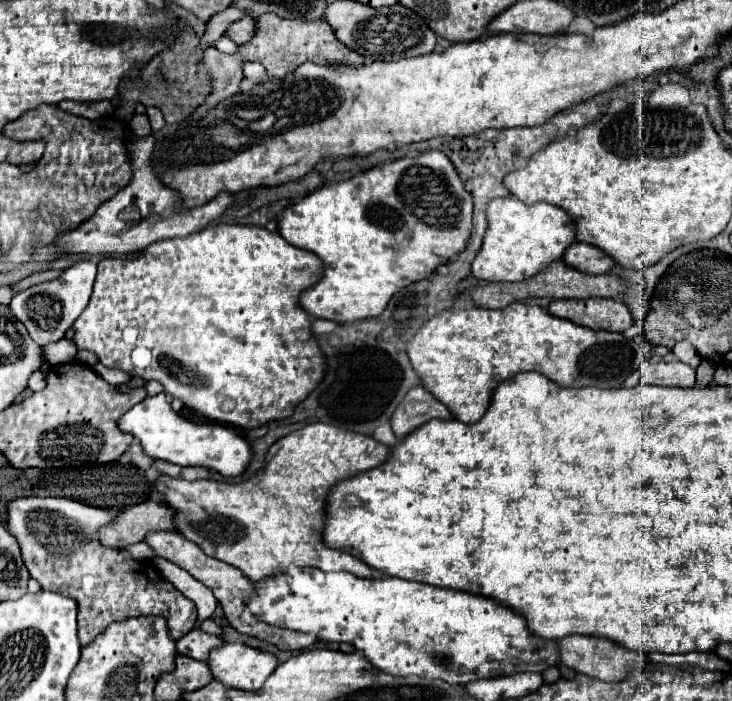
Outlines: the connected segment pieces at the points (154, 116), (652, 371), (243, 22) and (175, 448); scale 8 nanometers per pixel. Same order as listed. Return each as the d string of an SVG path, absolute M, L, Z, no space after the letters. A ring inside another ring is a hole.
M148 107L146 109L146 115L150 117L150 123L152 123L152 131L156 133L156 131L160 131L162 127L164 127L164 117L162 117L162 113L160 113L160 109L156 109L156 107Z
M650 361L642 367L642 383L658 387L694 387L696 371L680 361Z
M242 17L240 21L234 21L226 27L226 37L230 37L236 45L246 43L248 37L254 33L254 21L252 17Z
M148 395L144 401L136 403L128 413L118 419L118 427L124 433L134 435L134 439L142 445L144 453L152 459L170 461L176 465L200 465L210 467L224 477L238 477L250 463L252 449L250 443L240 437L232 427L216 425L216 423L190 423L178 413L172 411L168 395Z

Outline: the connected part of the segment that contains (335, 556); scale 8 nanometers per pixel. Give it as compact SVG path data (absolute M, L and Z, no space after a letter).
M310 423L290 435L278 439L264 457L264 467L252 475L248 481L228 483L228 481L214 481L214 479L174 479L168 475L160 475L154 483L154 489L164 497L164 503L172 509L174 507L174 531L182 537L196 543L206 555L214 555L234 567L238 567L244 575L252 581L264 579L266 575L286 571L290 563L298 567L318 567L322 571L350 571L360 577L370 577L368 565L358 561L356 557L322 547L322 513L326 503L328 489L344 479L352 477L364 469L378 467L386 461L388 447L374 441L366 435L352 435L352 431L328 425L328 423Z

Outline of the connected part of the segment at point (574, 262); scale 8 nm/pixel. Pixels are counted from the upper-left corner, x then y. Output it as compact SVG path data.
M572 243L564 255L562 255L562 261L568 265L568 267L574 267L582 273L588 273L588 275L600 275L600 273L608 273L614 265L614 261L602 253L600 249L592 247L592 245L586 245L586 243Z

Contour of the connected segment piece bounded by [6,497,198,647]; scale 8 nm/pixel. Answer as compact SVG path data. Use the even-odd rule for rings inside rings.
M20 497L8 503L8 531L20 543L24 565L32 579L36 579L44 591L54 591L64 597L70 597L78 603L78 641L82 647L90 645L110 623L126 621L140 615L162 615L174 639L190 633L198 623L196 605L184 597L172 583L164 581L152 561L134 561L122 549L110 549L98 545L94 535L98 527L114 519L108 511L92 505L84 505L66 497Z

